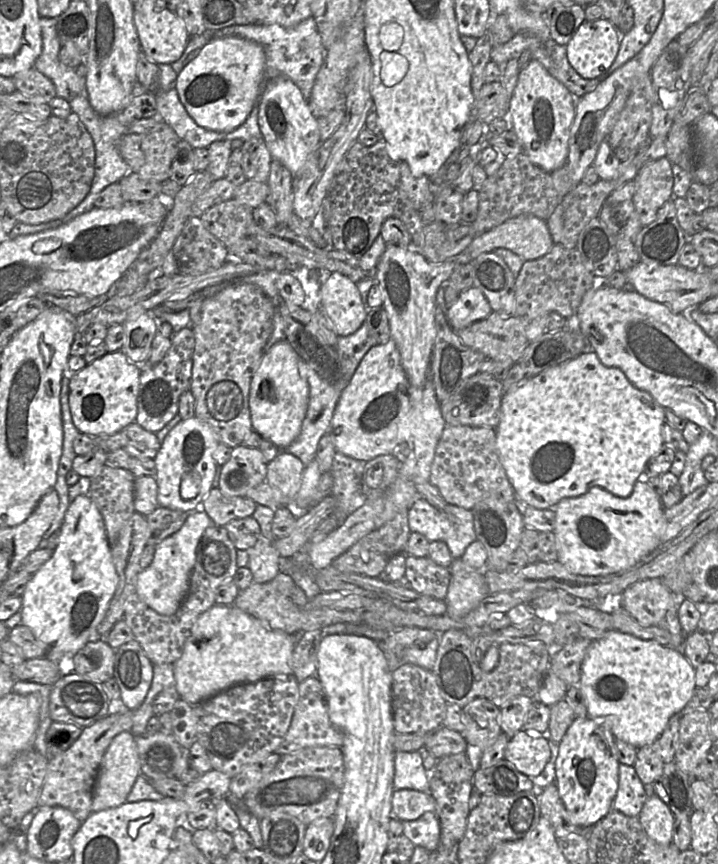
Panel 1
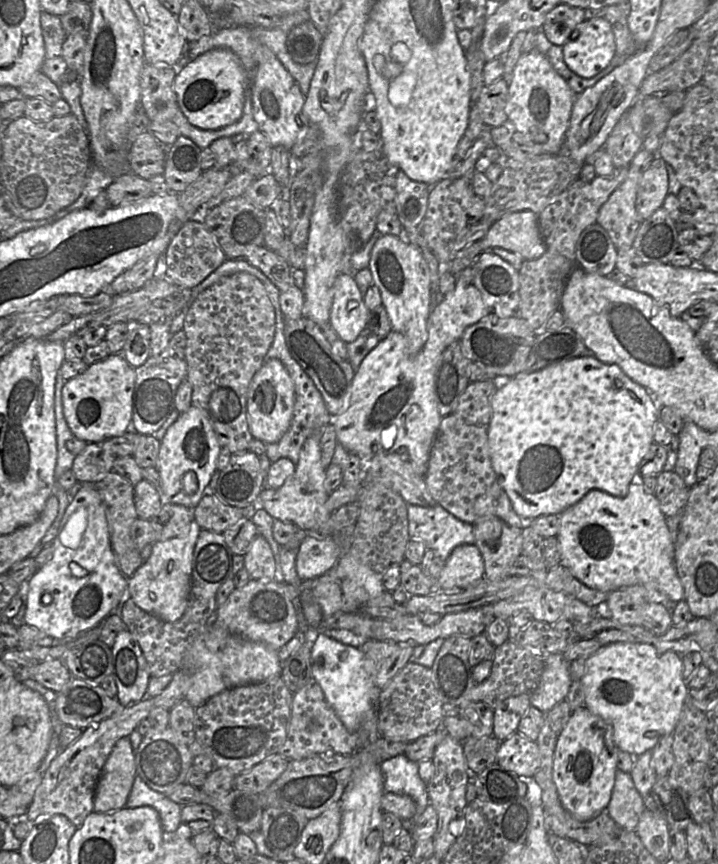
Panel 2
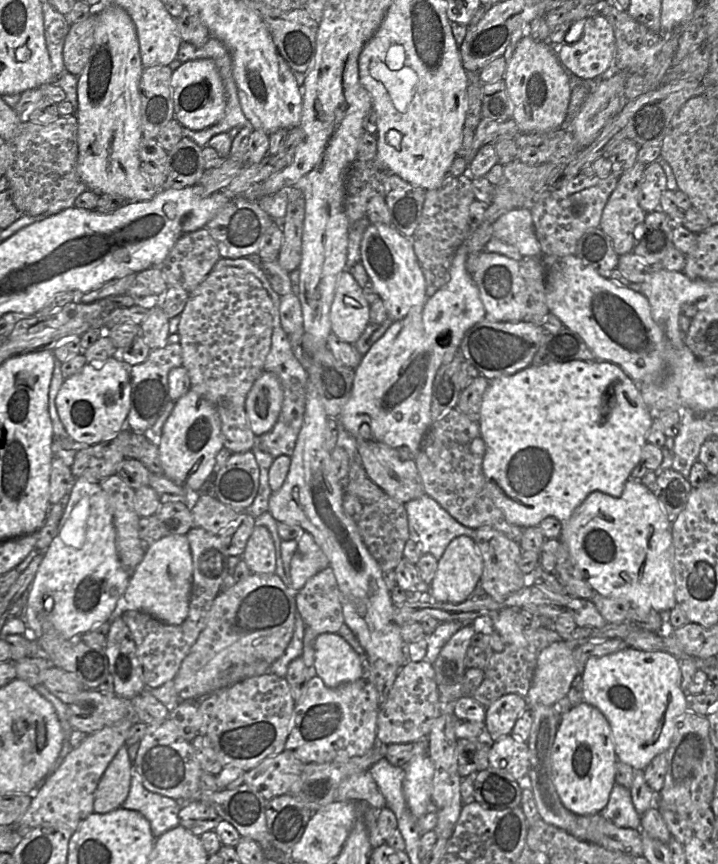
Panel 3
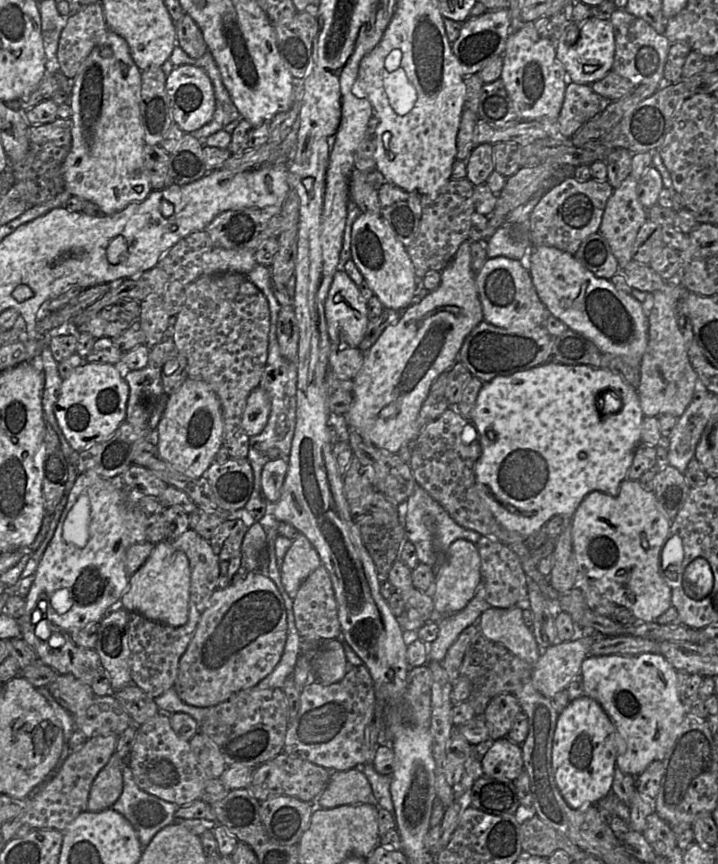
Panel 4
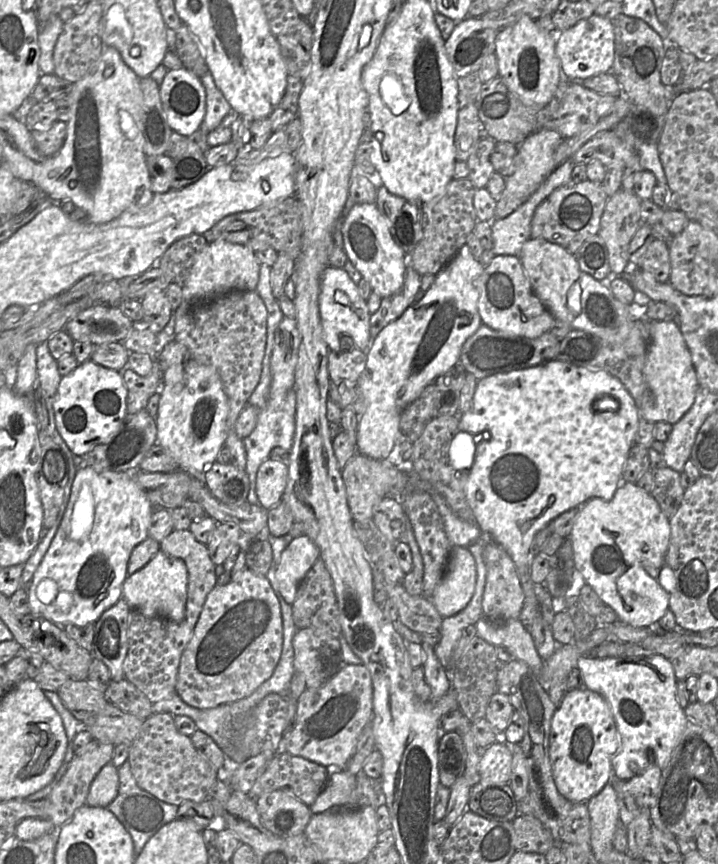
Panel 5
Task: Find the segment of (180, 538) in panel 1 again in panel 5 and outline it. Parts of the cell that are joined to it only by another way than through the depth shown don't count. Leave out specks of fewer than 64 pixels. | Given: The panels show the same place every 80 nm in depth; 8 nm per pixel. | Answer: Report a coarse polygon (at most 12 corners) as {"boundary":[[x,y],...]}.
{"boundary":[[159,551],[122,598],[148,618],[182,622],[188,572]]}

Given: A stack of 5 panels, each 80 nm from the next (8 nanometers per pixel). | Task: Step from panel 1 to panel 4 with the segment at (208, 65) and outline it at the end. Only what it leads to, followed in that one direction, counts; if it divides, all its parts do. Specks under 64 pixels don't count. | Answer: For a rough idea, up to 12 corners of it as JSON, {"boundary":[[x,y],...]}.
{"boundary":[[175,67],[166,79],[173,122],[185,133],[215,111],[204,69]]}

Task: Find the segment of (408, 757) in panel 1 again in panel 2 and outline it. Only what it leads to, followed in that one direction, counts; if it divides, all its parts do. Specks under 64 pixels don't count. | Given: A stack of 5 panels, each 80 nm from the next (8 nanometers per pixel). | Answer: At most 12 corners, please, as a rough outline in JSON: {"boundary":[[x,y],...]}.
{"boundary":[[399,754],[383,761],[384,791],[410,796],[415,816],[429,804],[418,762]]}

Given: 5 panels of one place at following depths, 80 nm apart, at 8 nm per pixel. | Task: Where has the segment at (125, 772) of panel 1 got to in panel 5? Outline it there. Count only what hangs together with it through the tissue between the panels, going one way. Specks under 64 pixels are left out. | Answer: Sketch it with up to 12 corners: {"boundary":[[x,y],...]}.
{"boundary":[[106,764],[91,783],[86,804],[106,807],[117,797],[118,768]]}

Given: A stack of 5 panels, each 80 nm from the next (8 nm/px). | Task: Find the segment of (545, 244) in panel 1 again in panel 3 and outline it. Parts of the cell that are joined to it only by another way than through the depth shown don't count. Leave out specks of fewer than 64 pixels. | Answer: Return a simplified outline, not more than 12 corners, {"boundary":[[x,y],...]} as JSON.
{"boundary":[[513,209],[493,237],[523,257],[542,255],[530,209]]}

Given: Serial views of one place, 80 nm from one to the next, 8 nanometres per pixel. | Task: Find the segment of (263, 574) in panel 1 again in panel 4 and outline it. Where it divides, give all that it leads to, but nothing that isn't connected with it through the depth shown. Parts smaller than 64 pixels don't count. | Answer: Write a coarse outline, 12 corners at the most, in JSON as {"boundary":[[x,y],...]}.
{"boundary":[[259,522],[251,524],[241,546],[249,572],[266,575],[267,535]]}

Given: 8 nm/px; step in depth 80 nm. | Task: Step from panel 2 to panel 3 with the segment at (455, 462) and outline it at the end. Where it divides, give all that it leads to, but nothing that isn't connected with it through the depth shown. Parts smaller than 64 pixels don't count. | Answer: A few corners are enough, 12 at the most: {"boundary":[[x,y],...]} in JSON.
{"boundary":[[433,421],[414,457],[424,492],[462,525],[520,543],[472,450],[478,422]]}

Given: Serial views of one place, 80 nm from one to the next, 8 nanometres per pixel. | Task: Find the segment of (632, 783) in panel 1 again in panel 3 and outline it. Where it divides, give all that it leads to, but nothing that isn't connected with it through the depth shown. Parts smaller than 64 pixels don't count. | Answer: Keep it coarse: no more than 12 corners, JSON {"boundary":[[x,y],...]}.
{"boundary":[[614,784],[600,814],[618,827],[640,828],[631,790]]}

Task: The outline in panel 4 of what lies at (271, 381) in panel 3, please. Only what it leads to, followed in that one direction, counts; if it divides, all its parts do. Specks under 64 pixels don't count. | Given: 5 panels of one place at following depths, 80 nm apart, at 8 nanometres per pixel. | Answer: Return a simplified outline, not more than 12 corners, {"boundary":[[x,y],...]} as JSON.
{"boundary":[[258,386],[248,396],[242,427],[249,437],[263,431],[271,402]]}

